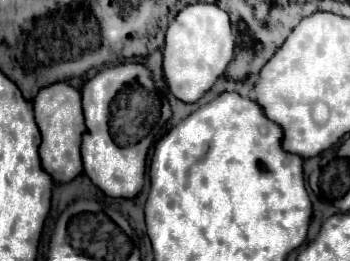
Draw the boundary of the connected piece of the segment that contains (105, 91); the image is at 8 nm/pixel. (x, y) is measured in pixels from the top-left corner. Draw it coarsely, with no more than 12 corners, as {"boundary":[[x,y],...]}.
{"boundary":[[139,65],[99,71],[83,89],[85,175],[109,197],[133,199],[143,187],[151,141],[117,147],[109,103],[137,81]]}

